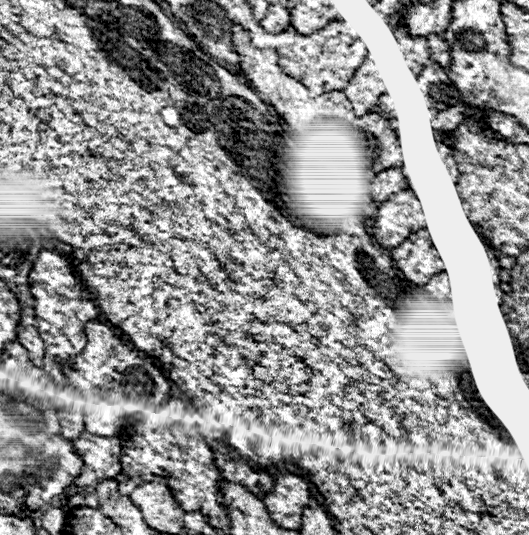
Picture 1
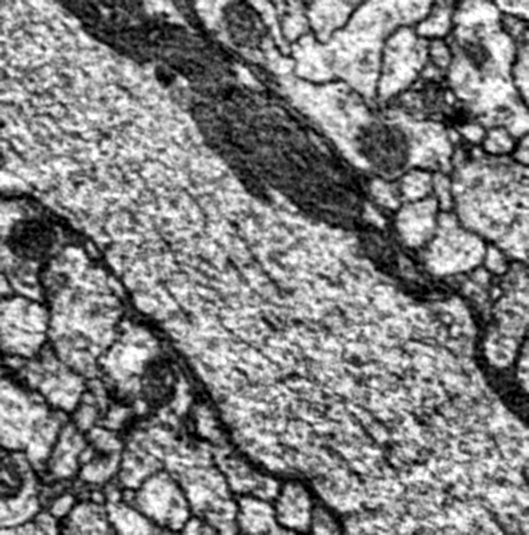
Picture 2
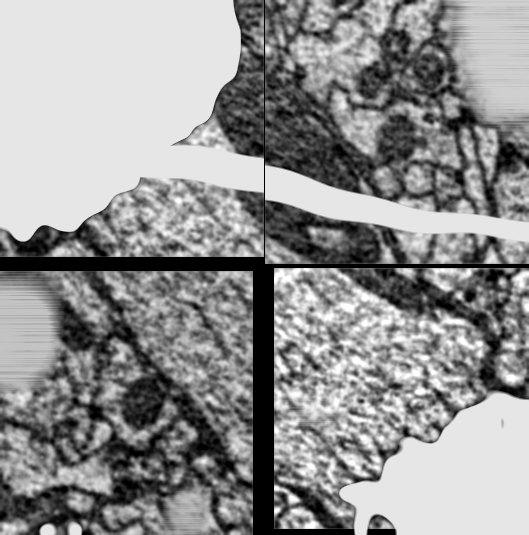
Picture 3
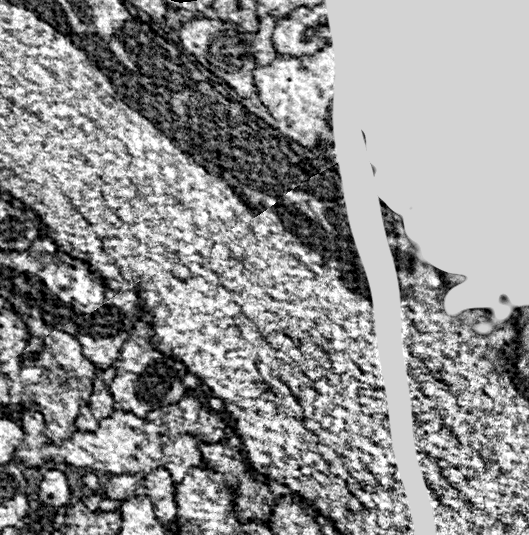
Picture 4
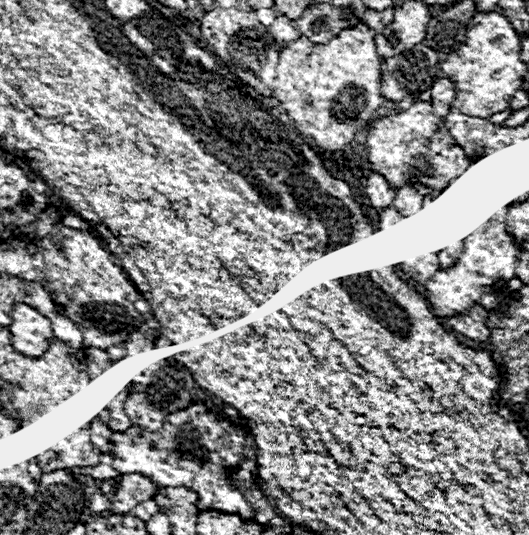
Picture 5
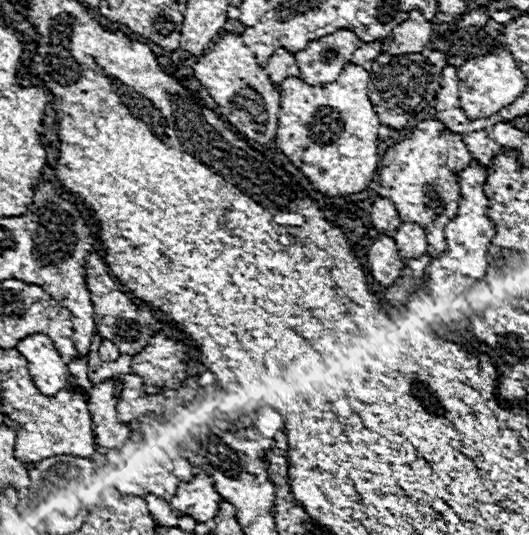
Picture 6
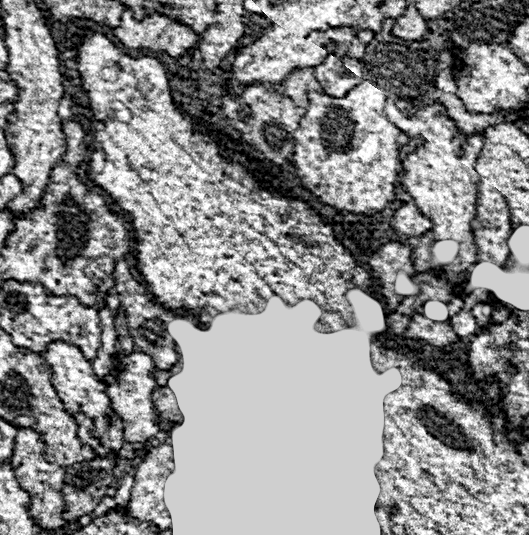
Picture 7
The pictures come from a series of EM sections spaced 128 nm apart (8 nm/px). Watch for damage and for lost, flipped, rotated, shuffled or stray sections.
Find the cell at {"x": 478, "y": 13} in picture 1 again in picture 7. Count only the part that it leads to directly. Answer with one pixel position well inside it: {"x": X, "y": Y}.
{"x": 491, "y": 77}

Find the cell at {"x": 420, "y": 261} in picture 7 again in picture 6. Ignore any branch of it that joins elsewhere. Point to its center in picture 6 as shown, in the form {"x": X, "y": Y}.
{"x": 412, "y": 240}

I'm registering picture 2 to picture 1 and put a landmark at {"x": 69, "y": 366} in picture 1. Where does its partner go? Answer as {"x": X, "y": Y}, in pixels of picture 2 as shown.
{"x": 89, "y": 361}

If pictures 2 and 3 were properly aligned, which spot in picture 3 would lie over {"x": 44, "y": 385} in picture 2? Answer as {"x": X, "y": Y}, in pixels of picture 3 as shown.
{"x": 29, "y": 404}

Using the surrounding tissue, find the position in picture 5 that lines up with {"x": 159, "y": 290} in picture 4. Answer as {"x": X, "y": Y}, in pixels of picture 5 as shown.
{"x": 156, "y": 292}

